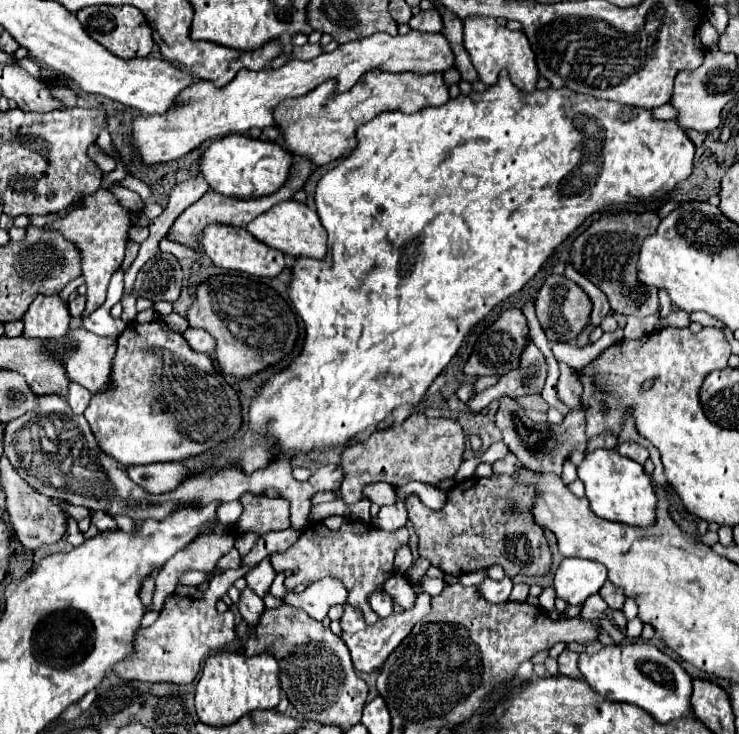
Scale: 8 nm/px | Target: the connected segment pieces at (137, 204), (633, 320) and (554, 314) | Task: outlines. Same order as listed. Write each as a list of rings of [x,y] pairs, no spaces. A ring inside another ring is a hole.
[[[121,186],[111,188],[111,192],[113,192],[113,194],[117,196],[117,200],[119,200],[125,208],[129,208],[131,212],[141,212],[141,210],[143,210],[143,202],[141,202],[141,198],[139,198],[137,192],[131,192],[131,190],[121,188]]]
[[[659,312],[645,316],[645,318],[637,318],[637,316],[627,316],[627,324],[625,324],[625,338],[639,338],[643,334],[649,334],[655,330],[659,322]]]
[[[551,276],[537,294],[535,310],[537,310],[537,318],[541,322],[541,328],[545,330],[547,338],[551,342],[569,342],[571,344],[589,322],[591,302],[589,302],[589,296],[575,282],[565,280],[563,276]]]

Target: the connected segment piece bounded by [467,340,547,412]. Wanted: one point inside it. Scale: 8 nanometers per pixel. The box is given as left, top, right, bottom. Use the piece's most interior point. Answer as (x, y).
(529, 378)

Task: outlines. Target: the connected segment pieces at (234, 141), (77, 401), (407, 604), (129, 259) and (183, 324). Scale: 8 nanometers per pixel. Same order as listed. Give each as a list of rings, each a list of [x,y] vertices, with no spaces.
[[[245,134],[223,136],[211,142],[211,146],[201,154],[199,174],[205,178],[211,190],[223,196],[239,198],[259,198],[273,194],[281,188],[291,168],[291,154],[275,142],[255,140]]]
[[[71,382],[71,388],[67,392],[67,402],[69,402],[71,410],[75,414],[83,414],[85,408],[87,408],[87,404],[89,404],[89,400],[91,400],[91,392],[87,392],[87,388]]]
[[[399,573],[393,574],[389,580],[383,584],[383,590],[387,592],[404,610],[409,610],[414,606],[415,594],[411,585]]]
[[[128,241],[125,250],[124,260],[121,265],[121,268],[123,268],[124,272],[133,263],[133,260],[136,258],[139,249],[140,249],[140,244],[133,241]]]
[[[171,312],[171,314],[167,314],[167,316],[161,316],[161,320],[163,320],[173,332],[177,332],[177,334],[183,334],[183,332],[189,328],[185,316],[181,316],[181,314],[177,314],[177,312]]]

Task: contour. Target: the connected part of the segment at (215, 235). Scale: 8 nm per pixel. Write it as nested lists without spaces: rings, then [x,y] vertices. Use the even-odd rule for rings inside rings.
[[[211,224],[207,232],[203,232],[203,250],[207,256],[213,260],[215,266],[221,266],[225,270],[237,270],[243,274],[251,276],[263,276],[263,278],[273,278],[285,268],[283,254],[279,250],[271,250],[267,244],[255,240],[245,228],[231,228],[231,224]]]

